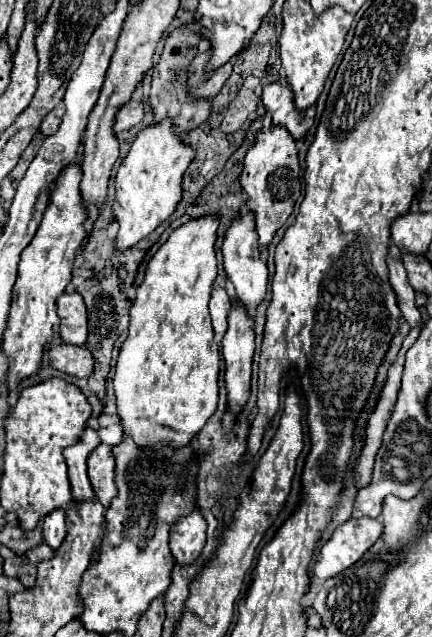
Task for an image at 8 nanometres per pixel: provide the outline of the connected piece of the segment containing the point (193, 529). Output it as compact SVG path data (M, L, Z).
M198 507L176 519L170 529L170 551L178 563L192 563L206 543L206 521Z

